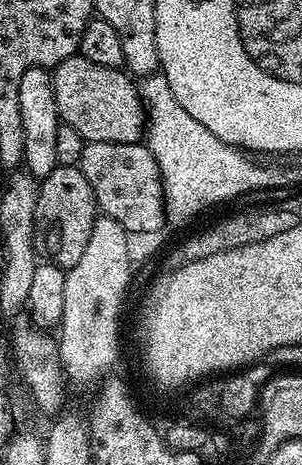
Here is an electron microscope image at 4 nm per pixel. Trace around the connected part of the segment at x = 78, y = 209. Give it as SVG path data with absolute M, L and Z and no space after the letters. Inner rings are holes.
M58 164L38 182L32 237L37 255L61 268L78 264L82 252L86 252L86 244L90 241L90 232L94 228L97 217L96 197L90 188L90 180L86 180L79 165Z

